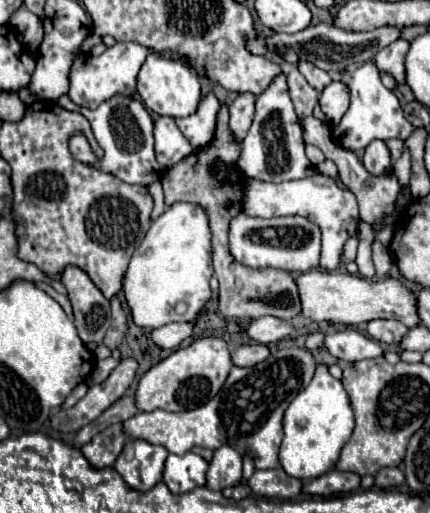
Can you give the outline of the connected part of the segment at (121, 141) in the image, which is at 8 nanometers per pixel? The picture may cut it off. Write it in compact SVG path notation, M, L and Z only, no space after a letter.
M63 95L59 97L57 103L69 111L79 111L89 119L91 131L99 147L105 151L101 159L103 171L113 173L125 183L135 183L145 187L161 179L165 169L155 159L155 151L153 151L153 119L141 101L125 95L113 95L107 103L101 103L97 109L85 109L75 105L67 95Z

